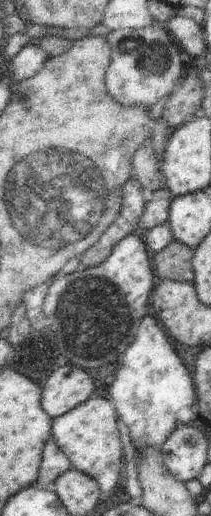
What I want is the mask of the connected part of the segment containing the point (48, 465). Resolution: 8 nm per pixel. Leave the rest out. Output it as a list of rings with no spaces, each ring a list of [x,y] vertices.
[[[50,437],[43,450],[43,459],[35,484],[38,488],[53,490],[53,484],[59,476],[72,468],[68,457],[58,448],[54,437]]]

